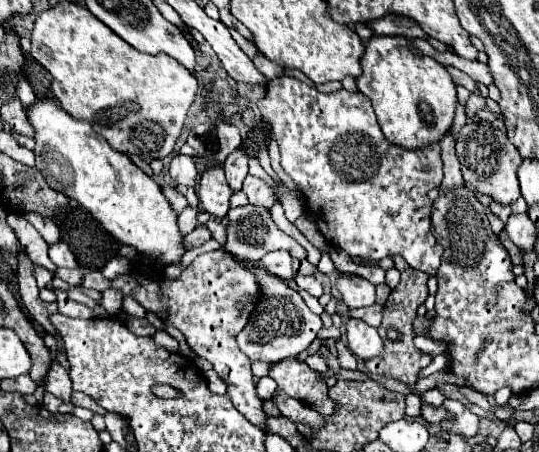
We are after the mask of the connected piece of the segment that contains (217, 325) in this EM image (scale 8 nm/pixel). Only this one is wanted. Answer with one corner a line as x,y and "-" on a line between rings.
216,249
210,253
202,253
194,259
194,263
182,271
182,275
174,281
166,281
166,279
148,279
140,273
130,273
130,275
122,275
118,279
112,281
112,287
118,287
124,295
132,295
146,311
156,313
166,325
172,325
176,329
180,329
188,341
188,345
192,347
192,351
204,359
208,359
214,365
214,371
222,377
222,381
228,385
226,395
230,395
234,407
258,429
262,429
264,433
268,433
266,429
266,413
262,411
262,401
256,395
256,381
254,375
250,371
250,359
238,349
236,345
236,335
238,331
242,331
242,327
246,325
250,311
254,311
254,303
260,297
260,287
254,279
254,275
250,271
246,271
230,253
226,253
224,249

